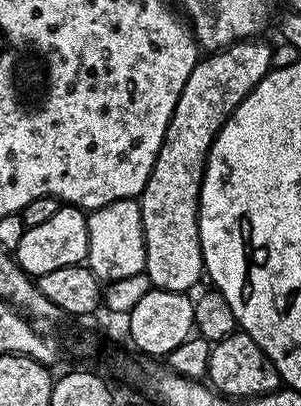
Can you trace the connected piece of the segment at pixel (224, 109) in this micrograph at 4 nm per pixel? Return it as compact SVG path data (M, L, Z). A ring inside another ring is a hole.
M264 39L235 41L224 49L200 56L189 71L181 99L169 119L161 151L153 171L137 200L141 211L145 239L145 272L151 288L190 294L191 288L204 276L201 235L199 234L199 196L203 169L219 128L231 118L241 99L271 72L272 42Z

